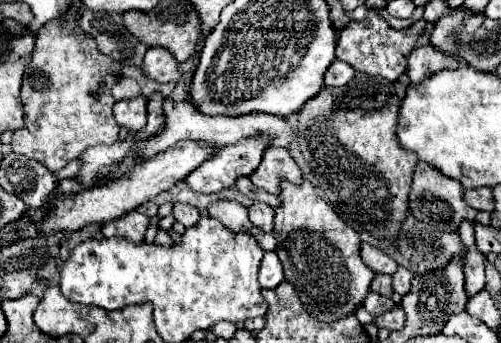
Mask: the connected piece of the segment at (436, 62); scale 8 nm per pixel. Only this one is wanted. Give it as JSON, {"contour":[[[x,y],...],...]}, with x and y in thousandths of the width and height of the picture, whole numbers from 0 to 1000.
{"contour":[[[838,134],[838,140],[826,140],[826,152],[818,157],[810,216],[818,222],[818,239],[830,245],[886,198],[906,204],[914,192],[922,192],[922,181],[910,175],[910,163],[886,163],[886,152],[878,152],[866,134]]]}

